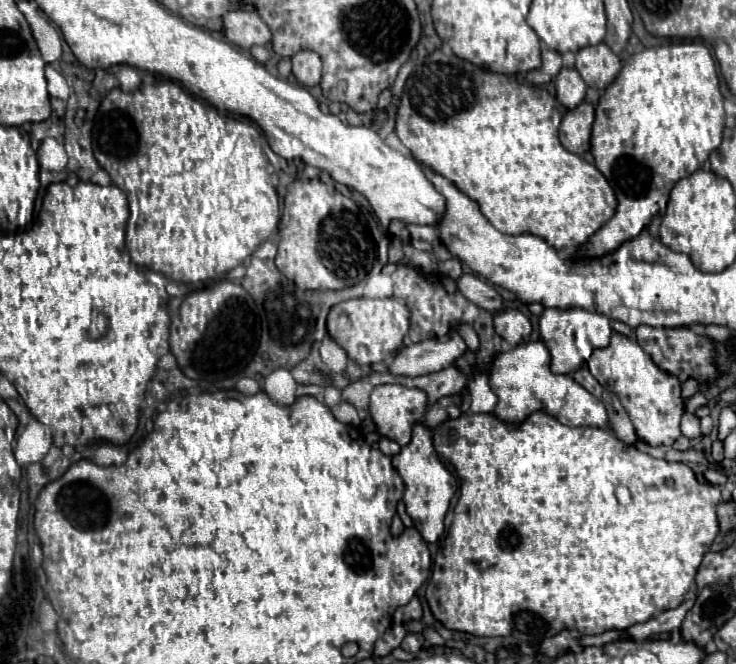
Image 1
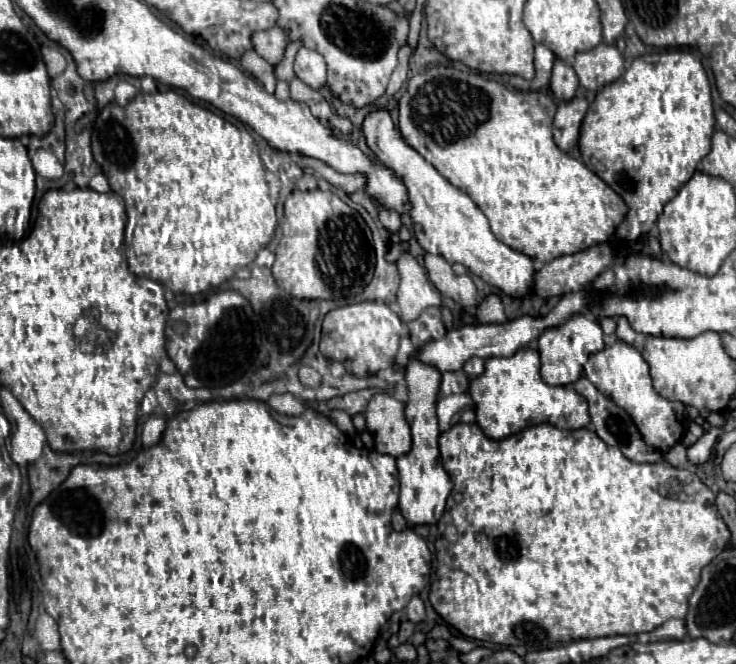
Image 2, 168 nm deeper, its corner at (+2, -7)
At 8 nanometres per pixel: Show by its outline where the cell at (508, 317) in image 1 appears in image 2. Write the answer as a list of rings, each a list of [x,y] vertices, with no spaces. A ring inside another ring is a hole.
[[[491,295],[489,299],[481,301],[477,307],[477,319],[487,325],[503,325],[507,321],[507,317],[503,313],[501,299],[497,295]]]

